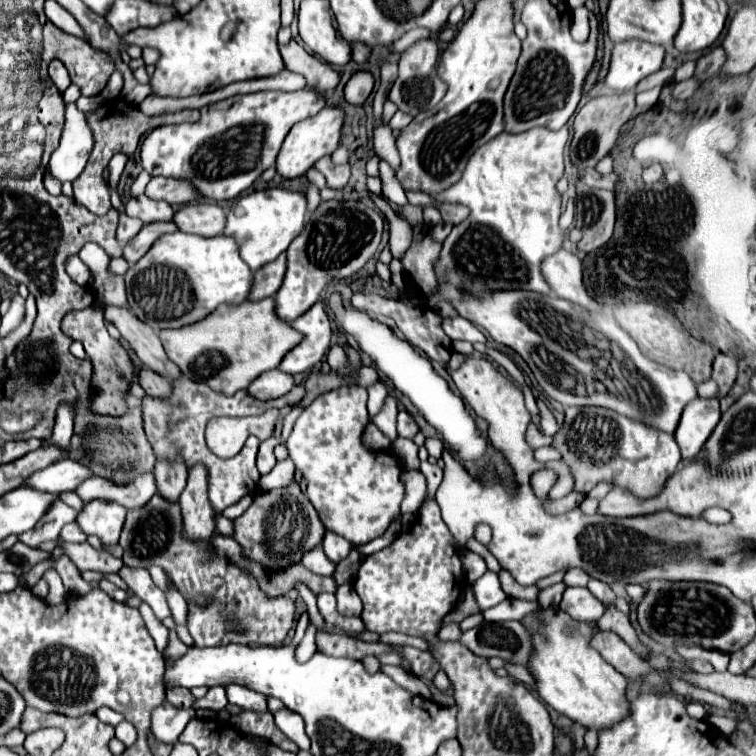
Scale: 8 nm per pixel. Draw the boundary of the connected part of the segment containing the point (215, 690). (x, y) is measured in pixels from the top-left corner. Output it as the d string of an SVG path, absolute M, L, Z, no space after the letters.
M211 687L209 693L203 699L195 701L195 709L205 707L205 709L213 709L213 711L221 711L227 705L227 697L225 697L225 687Z

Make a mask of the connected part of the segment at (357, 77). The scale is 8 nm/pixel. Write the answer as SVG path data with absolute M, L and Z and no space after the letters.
M357 71L345 85L345 99L353 105L361 105L373 91L373 75L369 71Z

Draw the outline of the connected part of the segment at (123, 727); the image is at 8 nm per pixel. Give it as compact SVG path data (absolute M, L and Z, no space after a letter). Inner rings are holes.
M121 721L121 723L115 727L115 737L129 747L129 745L137 739L137 733L135 733L135 727L133 727L129 721Z

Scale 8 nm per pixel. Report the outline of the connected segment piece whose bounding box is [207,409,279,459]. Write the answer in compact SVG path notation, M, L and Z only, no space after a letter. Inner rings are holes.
M277 409L265 411L261 417L241 417L235 421L209 421L207 425L207 447L218 457L227 459L241 451L250 435L265 441L273 435L275 421L279 417Z

